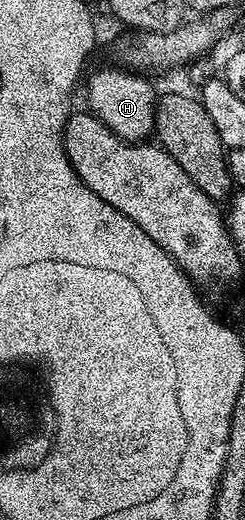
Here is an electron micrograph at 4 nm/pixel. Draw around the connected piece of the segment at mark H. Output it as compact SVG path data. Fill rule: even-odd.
M124 67L117 69L97 69L89 77L85 85L85 93L89 96L88 112L98 117L115 135L125 141L145 143L154 136L159 93L153 90L148 76Z

